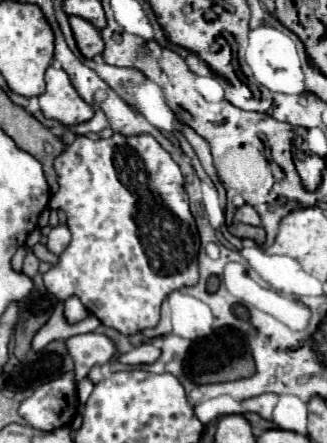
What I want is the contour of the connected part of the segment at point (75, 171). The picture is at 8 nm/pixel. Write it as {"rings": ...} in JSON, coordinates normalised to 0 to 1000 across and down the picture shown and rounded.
{"rings":[[[346,302],[339,312],[278,312],[278,307],[235,307],[223,325],[211,325],[168,361],[168,384],[174,384],[174,402],[180,402],[180,429],[156,442],[150,470],[168,474],[199,474],[205,483],[205,510],[217,519],[217,546],[211,555],[187,569],[180,591],[168,600],[156,600],[150,614],[131,619],[131,637],[138,650],[180,677],[199,677],[211,668],[235,668],[254,691],[297,713],[321,736],[352,740],[370,754],[419,754],[443,740],[468,740],[486,727],[486,695],[492,682],[529,659],[547,655],[560,646],[596,646],[609,632],[609,605],[602,605],[602,573],[609,573],[609,524],[596,510],[596,492],[578,479],[578,447],[566,438],[560,424],[560,393],[547,384],[547,375],[529,366],[529,357],[517,352],[511,339],[498,339],[486,330],[486,321],[456,307],[456,302],[425,302],[425,307],[388,307],[370,312],[370,302]]]}

